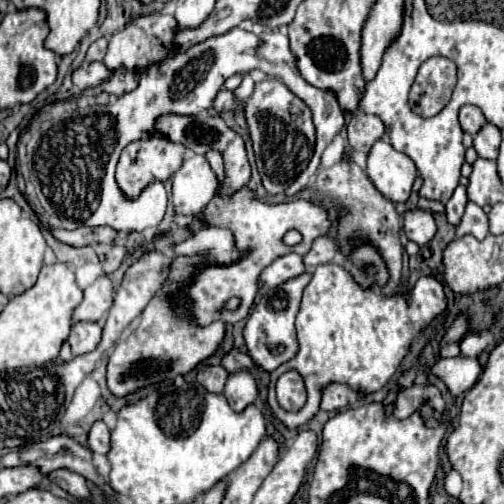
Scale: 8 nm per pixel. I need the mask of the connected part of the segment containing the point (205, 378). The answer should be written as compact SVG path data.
M202 366L202 370L196 374L196 380L210 392L222 392L228 372L222 366Z

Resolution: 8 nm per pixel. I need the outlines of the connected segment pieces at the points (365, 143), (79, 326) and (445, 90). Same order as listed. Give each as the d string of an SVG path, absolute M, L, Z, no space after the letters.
M356 110L352 114L352 120L346 128L348 128L348 142L350 142L352 150L360 150L364 154L368 154L370 146L384 136L382 120L374 114L366 114L362 110Z
M74 322L68 336L72 354L80 356L80 354L92 352L100 342L100 334L102 334L102 328L98 322Z
M428 58L414 80L414 104L412 110L418 116L436 116L452 98L456 86L456 64L448 58Z

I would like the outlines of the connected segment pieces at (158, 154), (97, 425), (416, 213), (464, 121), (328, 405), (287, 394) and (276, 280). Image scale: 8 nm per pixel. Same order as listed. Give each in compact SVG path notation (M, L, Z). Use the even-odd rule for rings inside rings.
M148 138L144 142L132 142L124 148L118 168L116 168L116 180L118 186L122 188L122 192L126 196L138 196L140 190L152 182L152 180L160 180L164 182L166 178L170 178L182 164L182 152L184 146L182 144L174 144L168 138Z
M96 420L88 432L88 448L98 454L106 454L110 450L110 430L104 420Z
M420 208L406 210L404 212L404 232L406 232L408 240L416 242L418 246L428 244L436 234L436 224L434 224L432 212L420 210Z
M466 104L466 106L460 108L460 126L462 126L464 132L468 132L468 134L474 136L484 124L486 124L486 118L484 118L484 114L482 114L480 108L470 106L470 104Z
M334 382L334 384L324 388L320 408L326 410L326 412L338 412L338 410L344 410L348 406L354 406L362 398L364 398L362 392L352 390L350 386L342 386L342 384Z
M294 370L282 374L276 384L276 396L284 410L300 410L306 402L306 388L300 374Z
M286 254L282 258L276 258L270 266L266 266L266 270L262 270L260 278L258 278L258 286L264 288L264 286L280 286L282 282L302 274L306 270L304 262L302 262L302 256L298 254Z

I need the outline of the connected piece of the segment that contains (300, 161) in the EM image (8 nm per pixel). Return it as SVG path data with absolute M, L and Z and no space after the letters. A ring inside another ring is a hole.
M266 78L256 84L252 96L244 104L248 132L256 152L256 166L264 188L270 196L286 192L286 188L306 170L314 152L314 124L310 108L294 96L278 78Z

